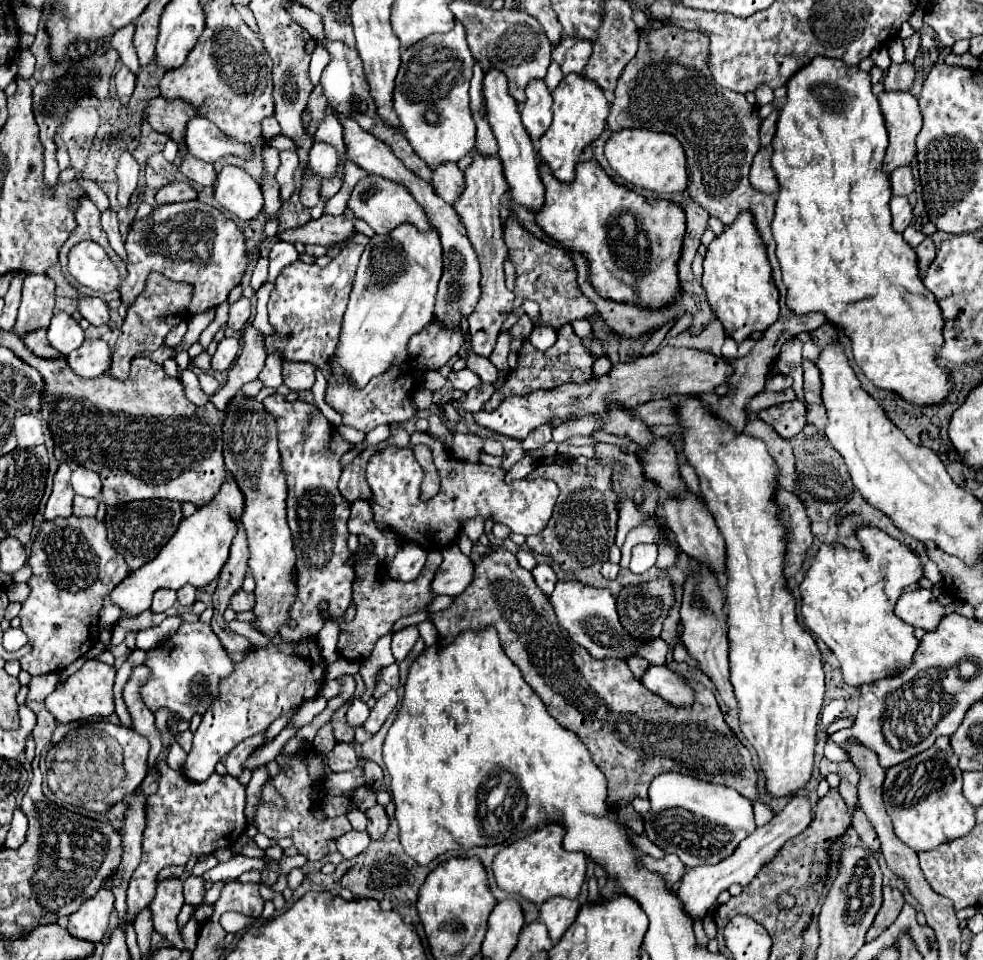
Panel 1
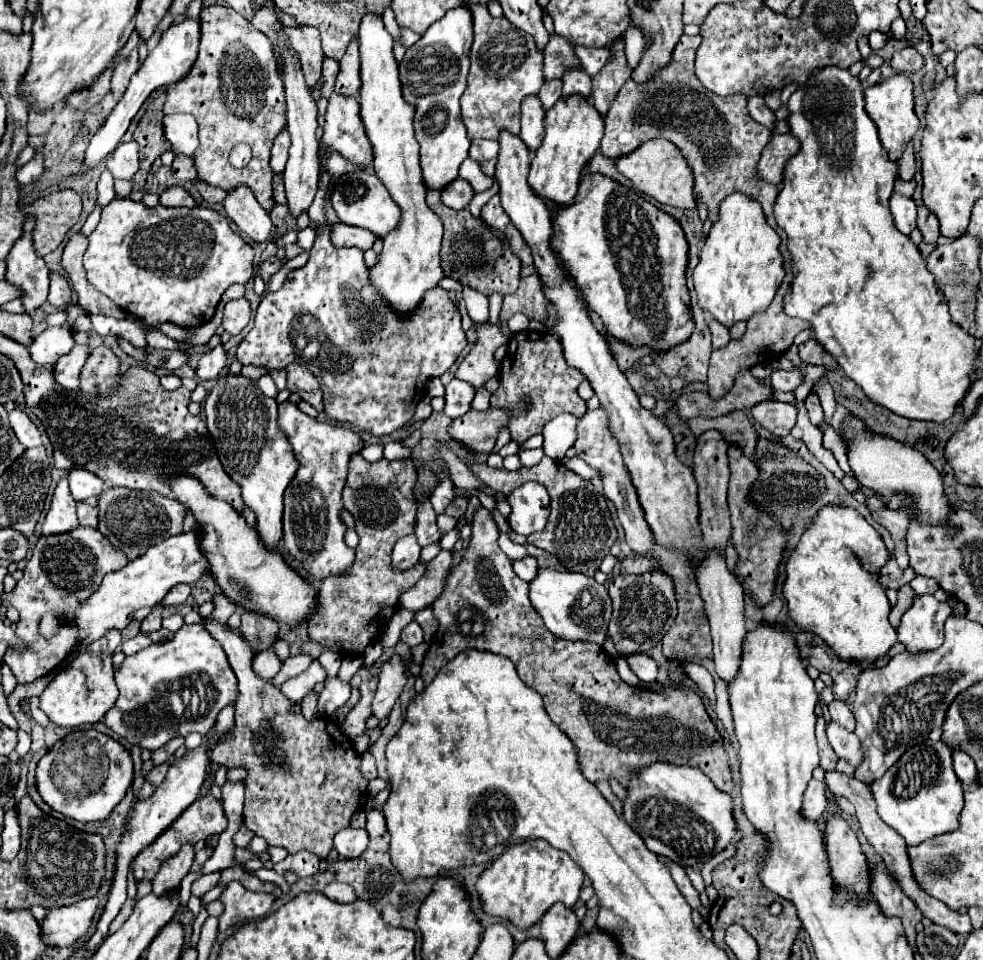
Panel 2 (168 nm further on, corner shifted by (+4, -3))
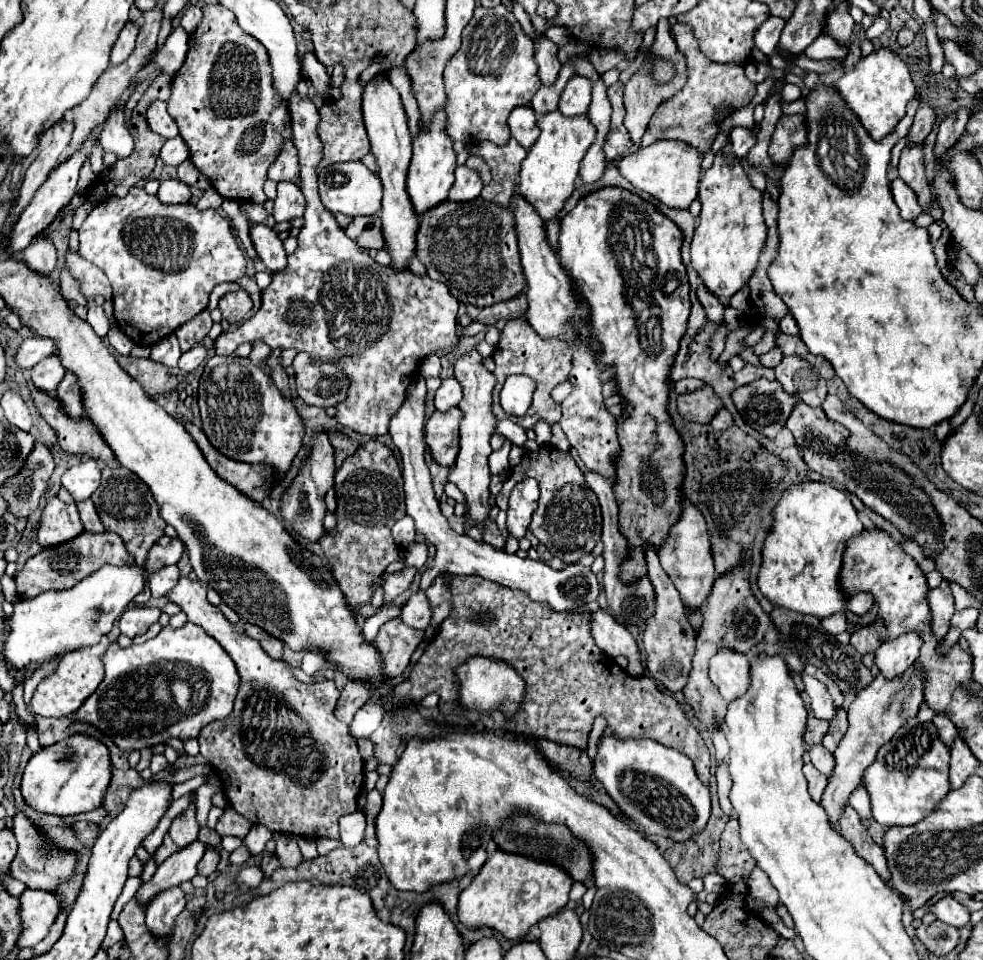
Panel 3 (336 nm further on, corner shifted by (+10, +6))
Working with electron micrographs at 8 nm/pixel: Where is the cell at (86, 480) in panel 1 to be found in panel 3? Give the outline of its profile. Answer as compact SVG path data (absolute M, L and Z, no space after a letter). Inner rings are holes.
M84 459L62 475L62 485L74 495L76 501L88 499L100 485L100 467L94 459Z

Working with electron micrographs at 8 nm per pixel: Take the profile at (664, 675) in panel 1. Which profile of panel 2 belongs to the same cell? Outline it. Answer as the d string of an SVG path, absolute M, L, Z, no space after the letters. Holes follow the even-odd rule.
M630 654L628 664L632 668L632 672L646 684L656 682L658 675L658 666L656 662L648 656L648 654Z

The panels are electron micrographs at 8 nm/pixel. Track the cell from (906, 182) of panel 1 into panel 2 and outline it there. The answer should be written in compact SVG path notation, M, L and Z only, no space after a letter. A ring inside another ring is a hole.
M914 140L908 142L902 158L900 158L900 170L898 170L898 176L902 180L912 180L914 178L914 172L916 172L916 156L914 156Z

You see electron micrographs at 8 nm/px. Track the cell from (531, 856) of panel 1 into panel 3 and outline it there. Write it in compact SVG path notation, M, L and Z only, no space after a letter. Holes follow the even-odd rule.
M496 851L486 859L474 881L460 893L458 915L468 927L492 927L508 939L516 939L526 935L530 925L562 911L568 903L572 883L572 877L558 865L518 853Z

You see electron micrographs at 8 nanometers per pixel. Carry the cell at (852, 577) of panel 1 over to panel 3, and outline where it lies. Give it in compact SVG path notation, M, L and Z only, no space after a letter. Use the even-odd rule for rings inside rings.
M802 483L792 485L774 509L774 527L768 533L762 549L762 569L758 573L758 587L760 591L776 605L786 607L790 611L802 615L814 615L818 619L826 619L834 613L850 613L848 603L850 595L840 587L840 569L842 569L842 553L846 541L850 537L858 537L862 533L862 523L858 513L848 499L846 493L834 489L828 483Z

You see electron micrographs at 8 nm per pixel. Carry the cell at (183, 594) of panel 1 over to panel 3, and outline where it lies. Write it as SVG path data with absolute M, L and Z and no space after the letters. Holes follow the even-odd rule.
M168 565L160 573L156 573L148 585L152 591L152 597L164 597L178 583L178 579L180 579L180 571L176 565Z

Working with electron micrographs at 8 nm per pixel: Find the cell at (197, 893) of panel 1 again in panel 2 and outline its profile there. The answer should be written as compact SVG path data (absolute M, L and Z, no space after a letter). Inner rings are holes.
M212 872L212 874L202 874L202 876L198 876L196 880L194 880L194 884L192 884L192 894L194 896L204 896L208 890L212 890L216 884L218 884L218 880L220 880L220 872Z

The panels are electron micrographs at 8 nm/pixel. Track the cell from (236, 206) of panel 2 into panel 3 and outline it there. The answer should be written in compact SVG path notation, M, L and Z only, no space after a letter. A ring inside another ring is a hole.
M250 223L250 239L256 247L258 257L268 267L270 273L282 271L286 267L286 253L278 235L264 223Z

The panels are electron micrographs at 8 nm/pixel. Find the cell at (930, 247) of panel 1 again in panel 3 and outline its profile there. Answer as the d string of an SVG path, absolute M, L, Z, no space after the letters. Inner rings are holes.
M920 145L916 149L902 149L902 157L900 157L900 165L898 165L898 175L916 193L918 203L920 203L922 211L926 213L930 209L930 203L932 203L932 191L930 191L928 177L924 173L922 147Z

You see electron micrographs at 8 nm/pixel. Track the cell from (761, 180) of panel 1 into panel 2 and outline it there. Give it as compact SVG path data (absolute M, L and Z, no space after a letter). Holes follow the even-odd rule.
M774 134L760 156L758 174L766 182L780 186L784 178L784 166L788 158L792 158L792 154L796 154L798 150L800 150L800 142L792 138L792 134Z

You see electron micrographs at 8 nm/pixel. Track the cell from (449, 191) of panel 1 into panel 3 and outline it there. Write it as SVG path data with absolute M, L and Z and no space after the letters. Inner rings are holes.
M462 165L456 169L456 181L448 193L450 201L472 201L480 195L482 183L474 169Z

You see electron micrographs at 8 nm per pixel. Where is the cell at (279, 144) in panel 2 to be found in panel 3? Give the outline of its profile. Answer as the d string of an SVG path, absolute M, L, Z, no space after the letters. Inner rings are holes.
M288 139L282 145L282 151L278 153L274 165L268 169L268 179L272 181L294 181L298 183L298 153L294 149L294 143Z

